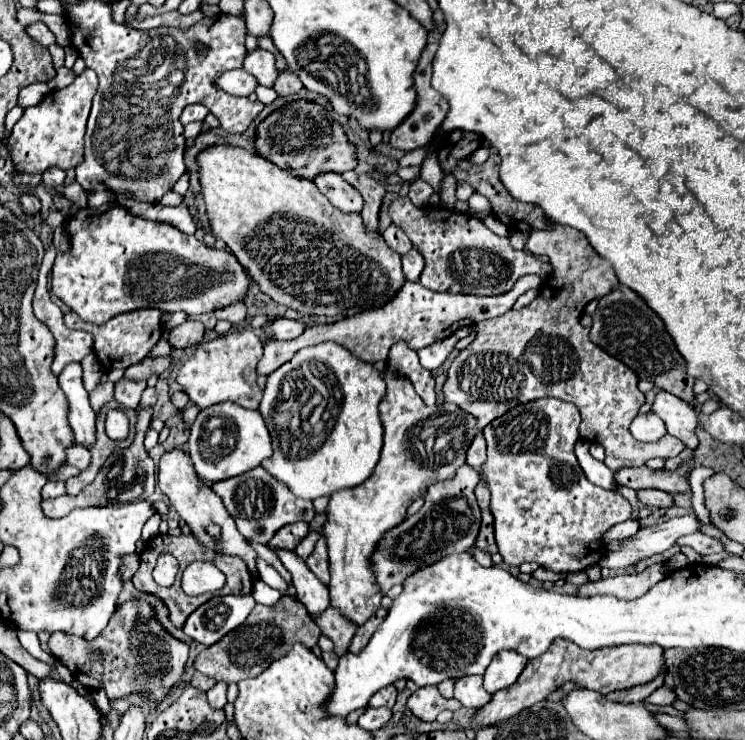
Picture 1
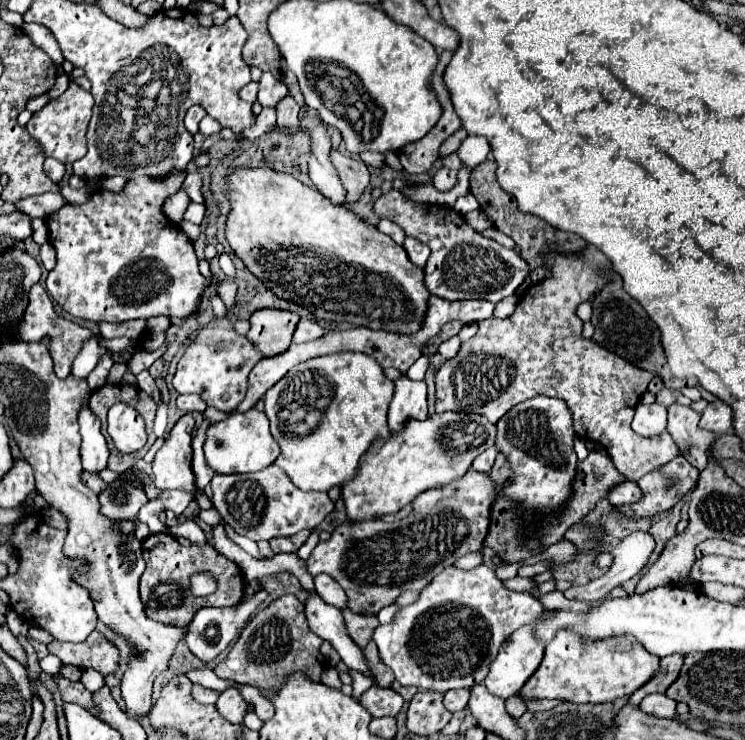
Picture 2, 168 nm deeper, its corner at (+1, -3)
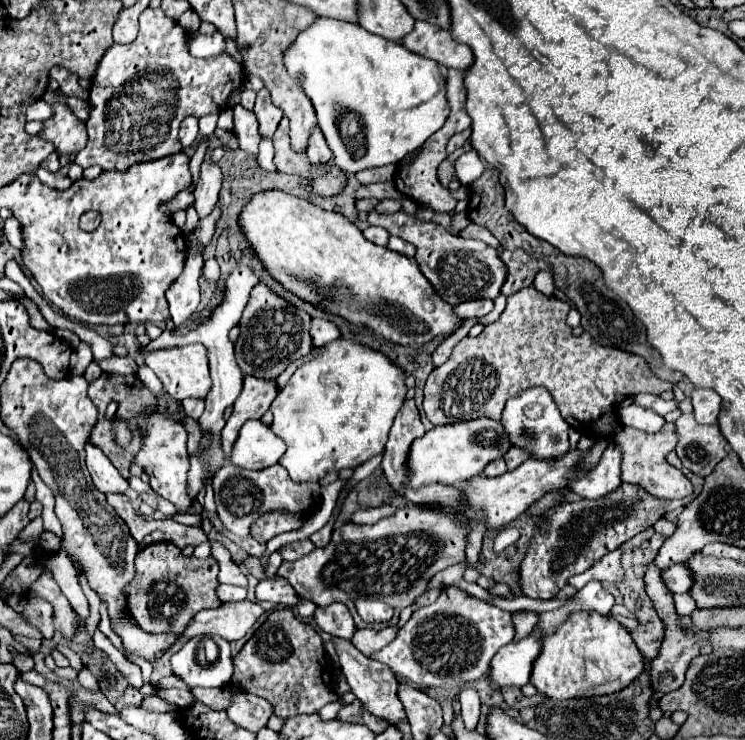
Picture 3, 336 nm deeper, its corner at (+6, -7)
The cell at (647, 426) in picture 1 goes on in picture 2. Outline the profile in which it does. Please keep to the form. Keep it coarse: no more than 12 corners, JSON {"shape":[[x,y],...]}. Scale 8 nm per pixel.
{"shape":[[659,402],[637,404],[633,430],[659,436],[667,408]]}

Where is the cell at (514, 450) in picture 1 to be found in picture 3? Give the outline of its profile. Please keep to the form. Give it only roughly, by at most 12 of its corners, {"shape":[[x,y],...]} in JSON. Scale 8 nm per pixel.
{"shape":[[548,390],[506,402],[510,444],[532,458],[568,454],[570,426]]}

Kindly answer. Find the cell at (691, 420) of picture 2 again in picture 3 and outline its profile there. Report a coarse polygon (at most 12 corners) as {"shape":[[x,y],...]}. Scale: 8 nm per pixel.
{"shape":[[676,422],[676,454],[684,468],[708,476],[726,456],[716,424]]}

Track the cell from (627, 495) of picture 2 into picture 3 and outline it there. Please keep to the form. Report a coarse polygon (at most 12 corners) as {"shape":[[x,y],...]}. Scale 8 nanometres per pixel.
{"shape":[[610,442],[596,468],[574,480],[580,498],[618,490],[620,448]]}

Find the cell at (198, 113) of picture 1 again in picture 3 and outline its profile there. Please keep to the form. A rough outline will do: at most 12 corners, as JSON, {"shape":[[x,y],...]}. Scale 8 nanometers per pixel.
{"shape":[[188,116],[180,126],[180,142],[190,146],[198,136],[198,118]]}

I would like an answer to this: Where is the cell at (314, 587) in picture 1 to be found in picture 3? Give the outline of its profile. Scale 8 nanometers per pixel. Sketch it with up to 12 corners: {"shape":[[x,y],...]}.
{"shape":[[332,638],[340,668],[368,712],[406,718],[398,680],[382,662]]}

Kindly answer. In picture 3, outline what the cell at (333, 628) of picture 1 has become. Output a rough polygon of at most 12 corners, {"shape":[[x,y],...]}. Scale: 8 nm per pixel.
{"shape":[[398,626],[384,630],[356,630],[352,644],[372,656],[398,632]]}

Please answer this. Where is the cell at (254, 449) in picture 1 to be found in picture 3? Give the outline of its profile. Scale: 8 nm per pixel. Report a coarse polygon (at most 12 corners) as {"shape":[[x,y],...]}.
{"shape":[[260,420],[242,426],[230,462],[278,464],[286,444]]}

